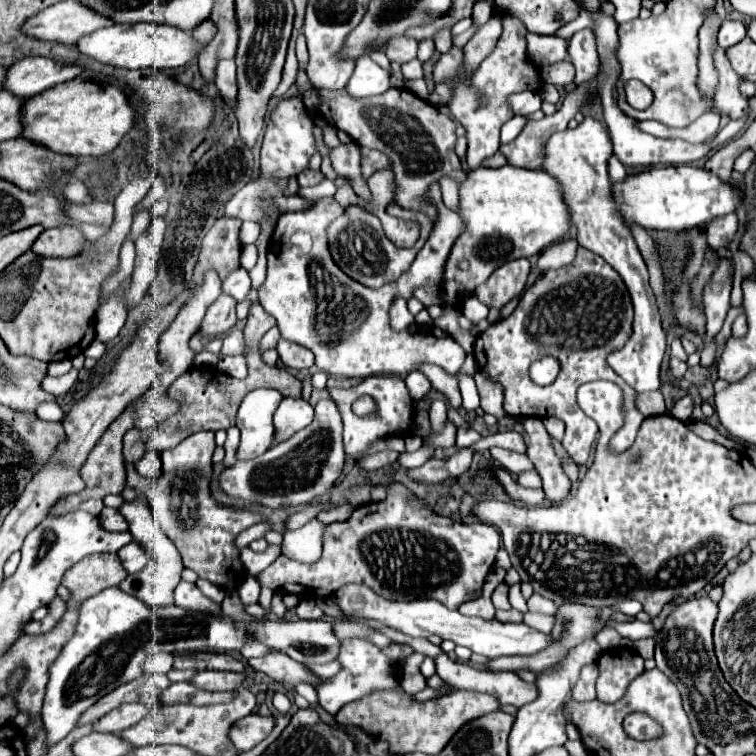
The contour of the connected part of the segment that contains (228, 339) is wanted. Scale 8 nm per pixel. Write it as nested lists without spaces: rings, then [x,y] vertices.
[[[233,328],[225,334],[223,338],[223,348],[221,352],[215,356],[219,360],[219,356],[237,356],[243,352],[243,332],[239,328]]]

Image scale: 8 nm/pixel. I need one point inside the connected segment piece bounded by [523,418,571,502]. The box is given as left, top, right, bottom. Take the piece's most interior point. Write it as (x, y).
(556, 483)

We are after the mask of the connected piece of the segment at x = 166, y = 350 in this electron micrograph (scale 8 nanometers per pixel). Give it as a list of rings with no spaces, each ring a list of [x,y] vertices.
[[[207,270],[207,274],[203,276],[203,284],[199,286],[199,290],[195,290],[195,294],[187,300],[187,304],[183,306],[183,310],[177,314],[177,318],[171,322],[171,326],[159,338],[159,346],[157,346],[159,360],[165,362],[165,366],[167,366],[167,370],[157,378],[159,384],[169,386],[175,378],[179,378],[185,370],[189,370],[193,366],[195,352],[189,348],[189,340],[199,330],[199,322],[203,320],[203,314],[207,312],[207,306],[211,306],[211,302],[215,302],[215,298],[219,298],[219,294],[221,294],[219,274],[215,274],[215,270]]]

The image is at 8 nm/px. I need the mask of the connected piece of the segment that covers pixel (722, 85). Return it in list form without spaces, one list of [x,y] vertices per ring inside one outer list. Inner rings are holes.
[[[719,48],[715,52],[715,66],[719,70],[719,88],[717,88],[717,94],[715,94],[717,106],[719,106],[719,110],[723,114],[729,114],[733,120],[737,120],[737,118],[741,118],[745,114],[747,98],[743,98],[739,94],[739,90],[737,90],[739,76],[729,66],[723,48]]]

